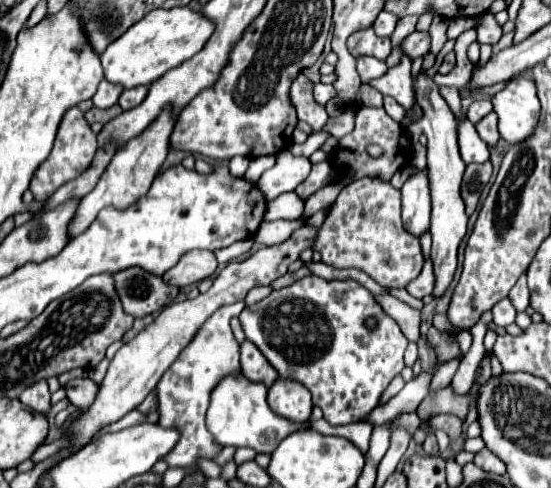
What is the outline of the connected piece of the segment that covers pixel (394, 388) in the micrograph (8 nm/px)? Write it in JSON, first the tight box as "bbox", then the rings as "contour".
{"bbox":[379,375,403,405],"contour":[[[397,375],[397,377],[389,383],[389,387],[383,391],[383,395],[381,395],[381,399],[379,399],[379,405],[385,403],[385,399],[391,399],[393,395],[397,395],[397,393],[401,391],[401,385],[403,385],[403,379],[401,379],[401,375]]]}

